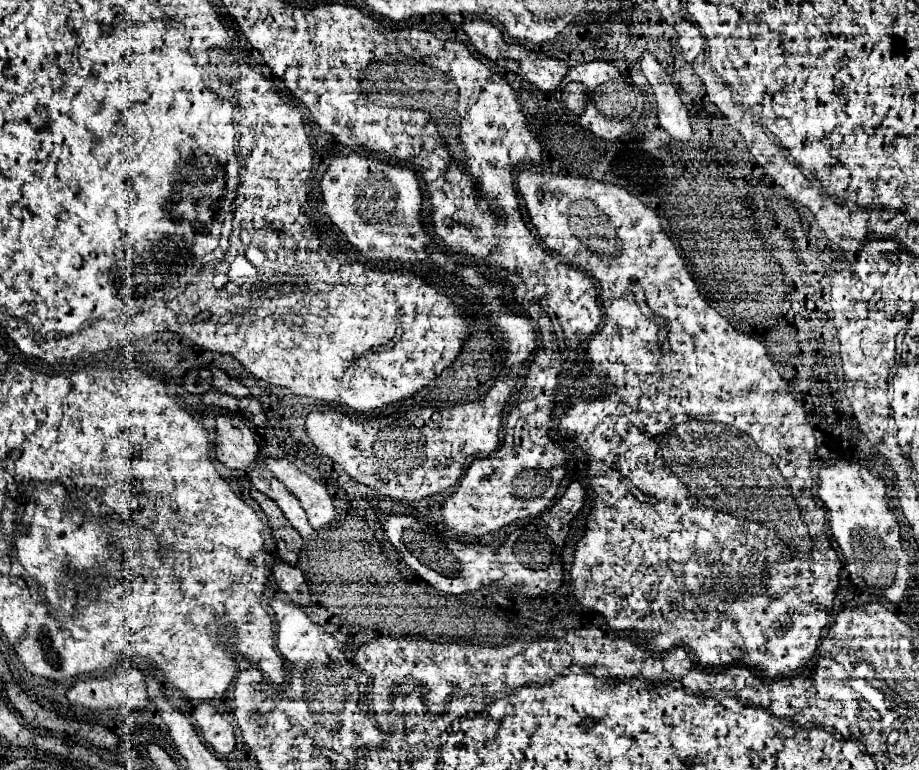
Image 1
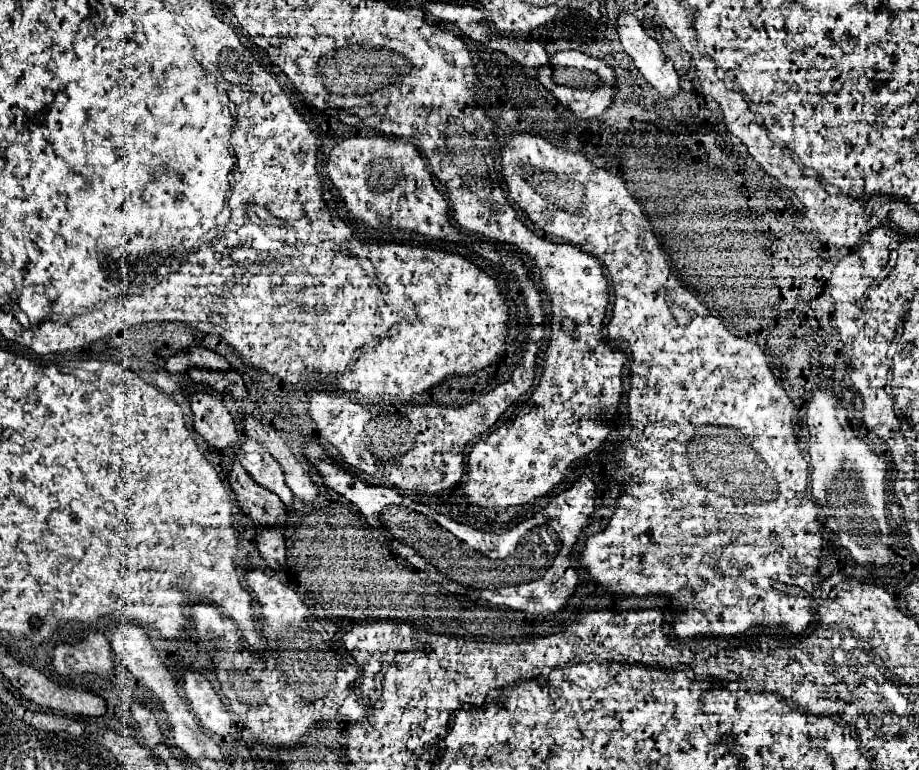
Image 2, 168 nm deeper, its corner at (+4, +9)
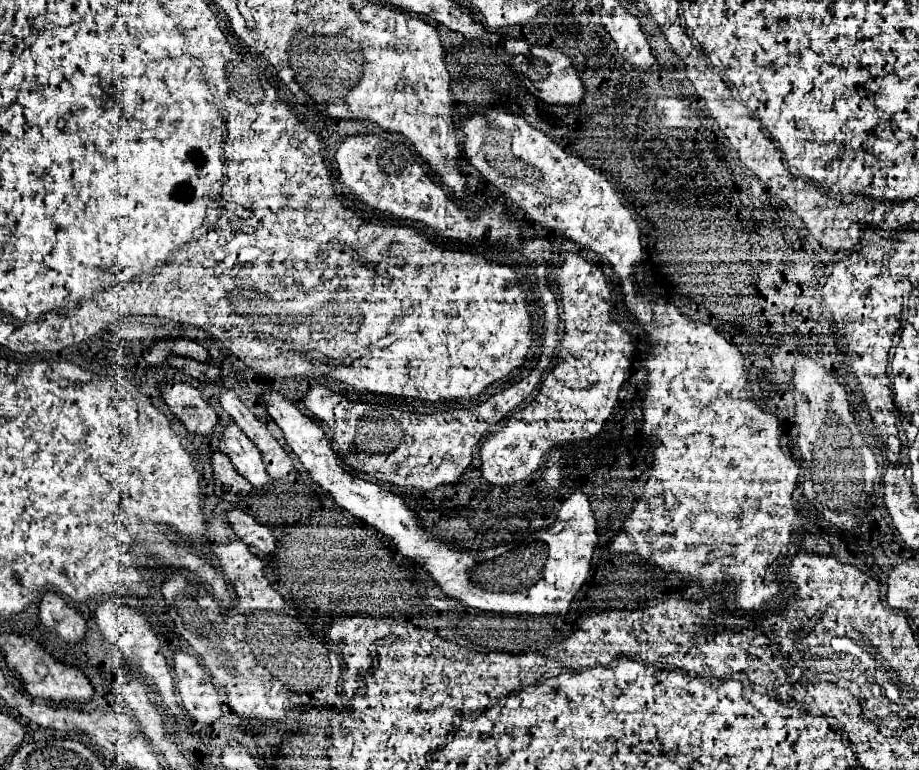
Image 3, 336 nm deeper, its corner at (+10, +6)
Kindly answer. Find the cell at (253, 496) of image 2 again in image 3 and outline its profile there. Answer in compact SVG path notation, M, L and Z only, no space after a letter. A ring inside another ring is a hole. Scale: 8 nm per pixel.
M214 452L212 454L212 478L214 478L214 490L240 490L240 500L244 494L248 494L252 490L252 484L246 482L246 478L242 478L230 458L222 452Z

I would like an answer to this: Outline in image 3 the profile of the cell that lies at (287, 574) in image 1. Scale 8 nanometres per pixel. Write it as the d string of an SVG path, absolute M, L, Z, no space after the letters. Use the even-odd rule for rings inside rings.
M238 508L228 510L226 516L228 516L228 522L230 522L232 530L236 532L236 536L248 546L248 550L252 554L266 560L268 554L274 552L274 548L276 548L274 546L274 536L272 536L272 530L268 526L258 524L252 516L244 514Z

